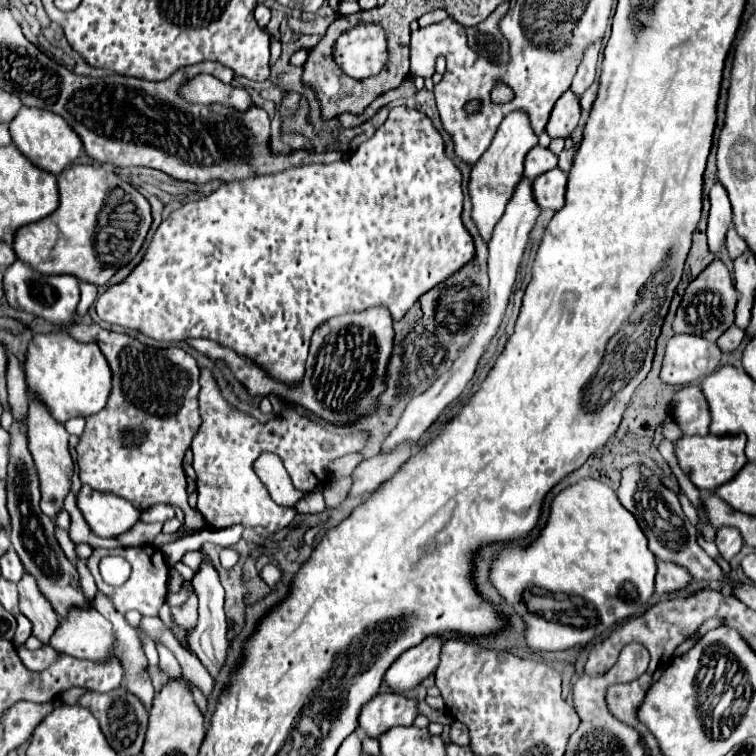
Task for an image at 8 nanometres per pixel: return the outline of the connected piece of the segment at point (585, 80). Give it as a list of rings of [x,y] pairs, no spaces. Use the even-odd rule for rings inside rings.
[[[594,43],[592,47],[588,47],[588,51],[584,53],[584,59],[578,67],[578,73],[572,81],[572,93],[576,97],[582,97],[582,93],[592,85],[592,81],[596,79],[596,63],[598,63],[598,53],[600,53],[600,43]]]

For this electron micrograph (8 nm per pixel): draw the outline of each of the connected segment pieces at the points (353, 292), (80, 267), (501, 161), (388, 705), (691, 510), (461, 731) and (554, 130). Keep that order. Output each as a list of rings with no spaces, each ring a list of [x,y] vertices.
[[[394,107],[386,119],[386,123],[364,141],[358,151],[346,159],[327,164],[309,164],[302,167],[290,167],[276,175],[262,175],[256,179],[246,181],[232,181],[222,183],[214,193],[190,201],[184,207],[176,209],[168,219],[164,219],[142,259],[142,263],[126,277],[126,281],[112,285],[102,293],[96,301],[96,313],[102,321],[110,325],[120,325],[126,329],[136,329],[152,339],[160,341],[184,341],[184,337],[204,337],[224,347],[232,347],[240,355],[250,357],[256,365],[264,367],[274,379],[284,383],[298,383],[304,377],[304,363],[308,357],[308,343],[318,325],[328,321],[330,317],[364,311],[368,307],[382,305],[392,313],[392,319],[400,319],[412,303],[420,297],[420,293],[432,289],[436,283],[448,279],[454,271],[458,271],[468,259],[474,255],[474,243],[468,231],[462,225],[462,189],[460,189],[462,175],[458,167],[444,155],[444,141],[442,135],[436,131],[432,121],[408,107]]]
[[[72,165],[58,175],[58,187],[60,207],[52,215],[28,227],[20,227],[14,239],[14,251],[18,259],[24,259],[24,263],[28,261],[32,269],[44,275],[68,273],[86,283],[106,285],[116,273],[116,267],[104,267],[104,263],[96,259],[96,219],[100,219],[100,211],[104,211],[108,191],[112,191],[112,187],[124,187],[124,191],[128,191],[128,183],[102,167]]]
[[[514,111],[502,121],[490,149],[472,167],[470,181],[468,181],[468,193],[470,193],[470,199],[472,199],[472,221],[474,221],[480,237],[484,239],[484,243],[488,243],[492,239],[494,225],[504,215],[504,209],[506,209],[508,201],[512,199],[512,193],[514,193],[516,185],[522,179],[524,155],[534,145],[538,145],[538,137],[530,129],[528,117],[522,111]]]
[[[378,693],[360,711],[358,727],[378,739],[384,731],[396,725],[412,725],[418,715],[418,701],[402,693]]]
[[[680,493],[679,501],[682,506],[682,510],[684,511],[684,514],[686,515],[686,517],[688,517],[688,519],[692,523],[692,525],[694,525],[696,527],[698,524],[698,520],[699,520],[697,510],[693,507],[691,502],[684,495],[684,493]]]
[[[454,721],[450,725],[450,741],[456,743],[456,745],[468,745],[468,727]]]
[[[566,91],[552,109],[552,115],[546,125],[546,133],[550,135],[550,139],[568,139],[576,129],[578,119],[580,119],[578,99],[570,91]]]

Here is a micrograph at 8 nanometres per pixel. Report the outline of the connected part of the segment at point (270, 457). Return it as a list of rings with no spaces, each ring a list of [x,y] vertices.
[[[262,453],[254,463],[254,471],[270,491],[272,501],[280,507],[294,507],[294,503],[304,495],[292,485],[282,459],[274,453]]]

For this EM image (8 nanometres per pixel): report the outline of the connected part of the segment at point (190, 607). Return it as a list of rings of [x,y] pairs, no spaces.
[[[192,595],[184,605],[180,607],[170,607],[170,613],[172,613],[172,621],[176,625],[180,625],[182,629],[190,629],[196,625],[196,619],[198,619],[198,599],[196,595]]]

